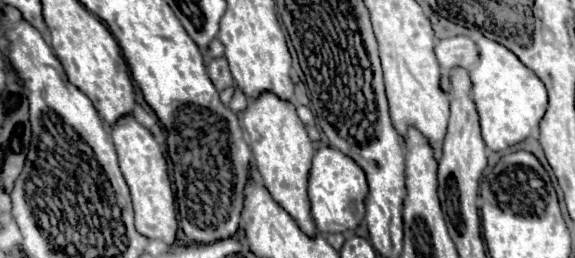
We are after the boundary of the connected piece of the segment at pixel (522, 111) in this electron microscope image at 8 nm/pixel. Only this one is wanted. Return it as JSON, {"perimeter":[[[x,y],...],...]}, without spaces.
{"perimeter":[[[482,36],[476,46],[480,52],[480,60],[476,68],[470,70],[470,80],[472,102],[476,104],[480,116],[482,138],[490,150],[506,150],[528,138],[540,124],[548,106],[546,86],[530,68],[526,68],[518,60],[514,52],[510,52],[502,44]]]}

